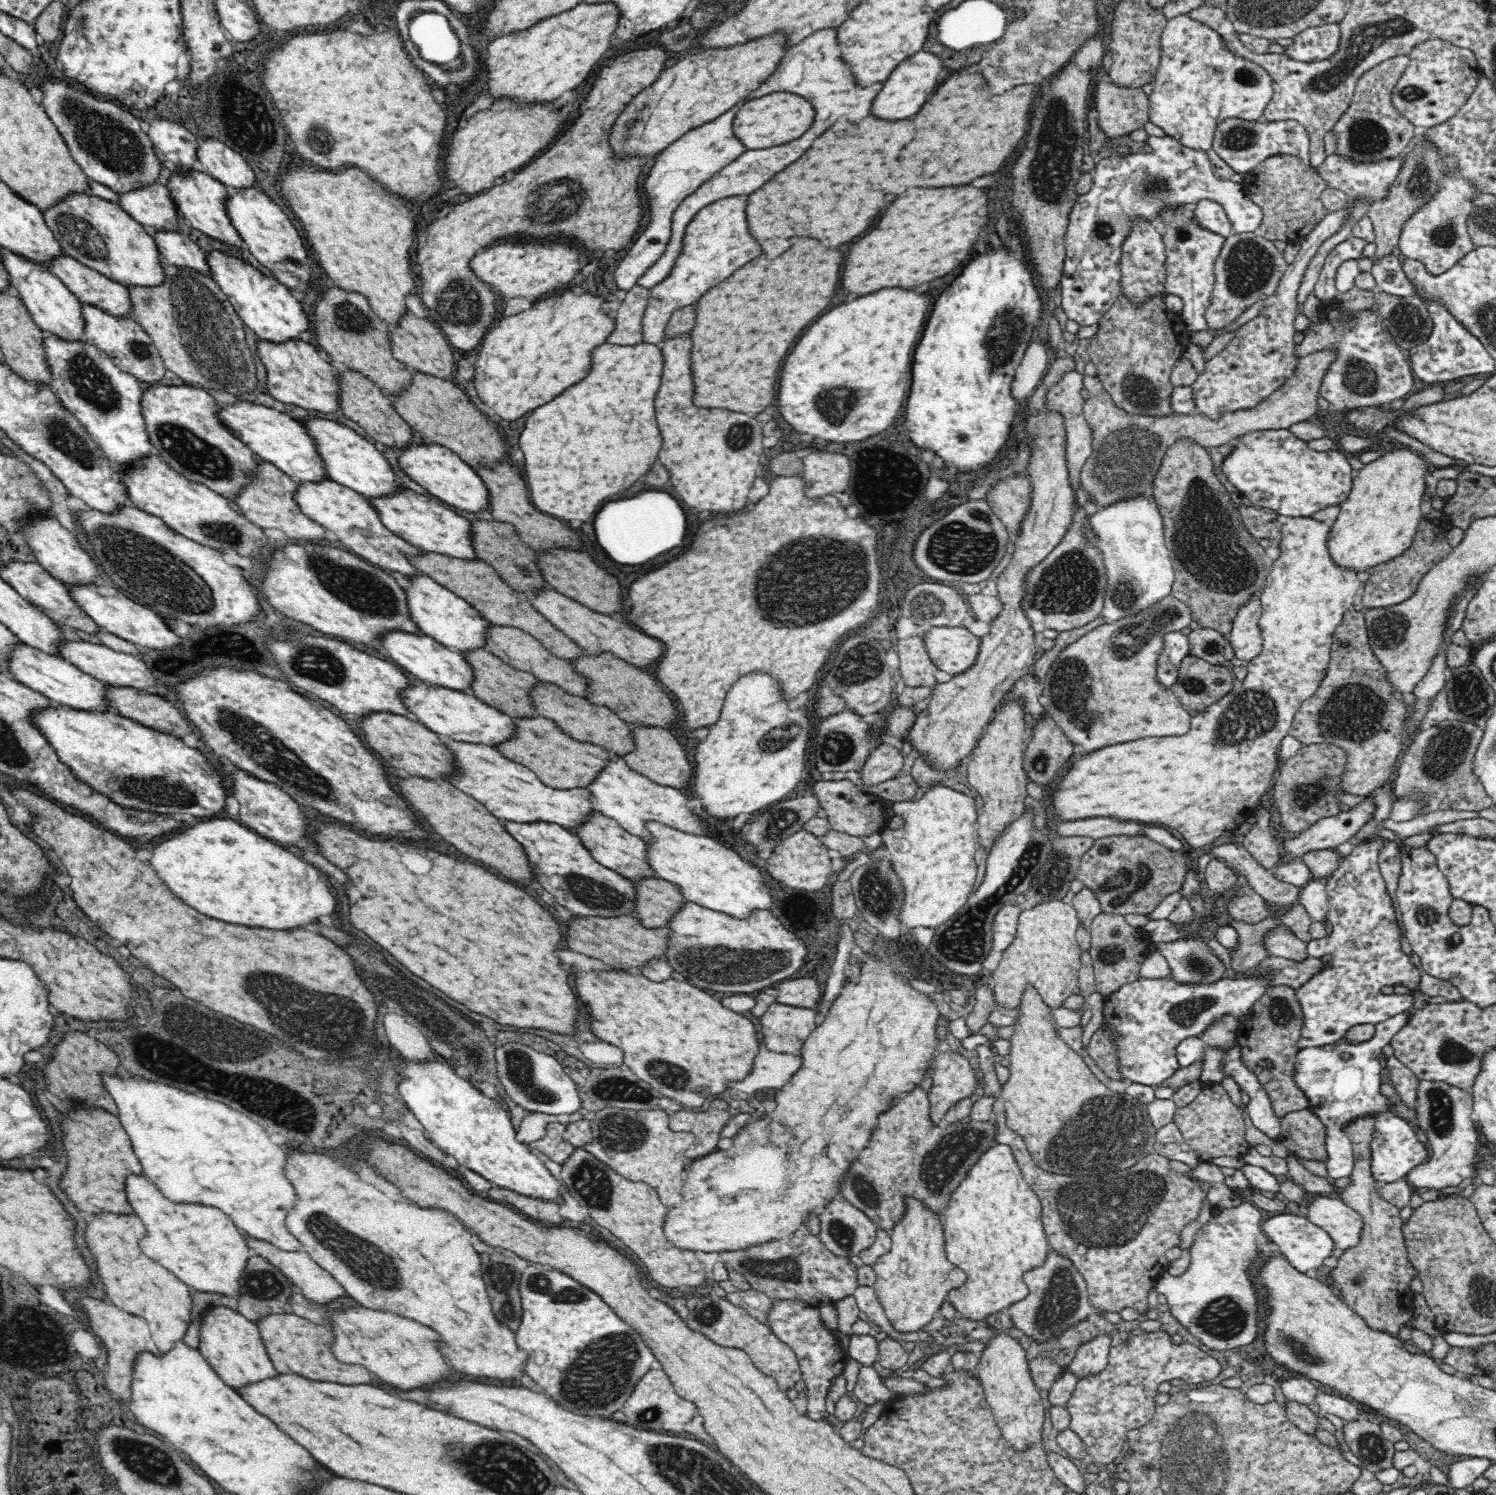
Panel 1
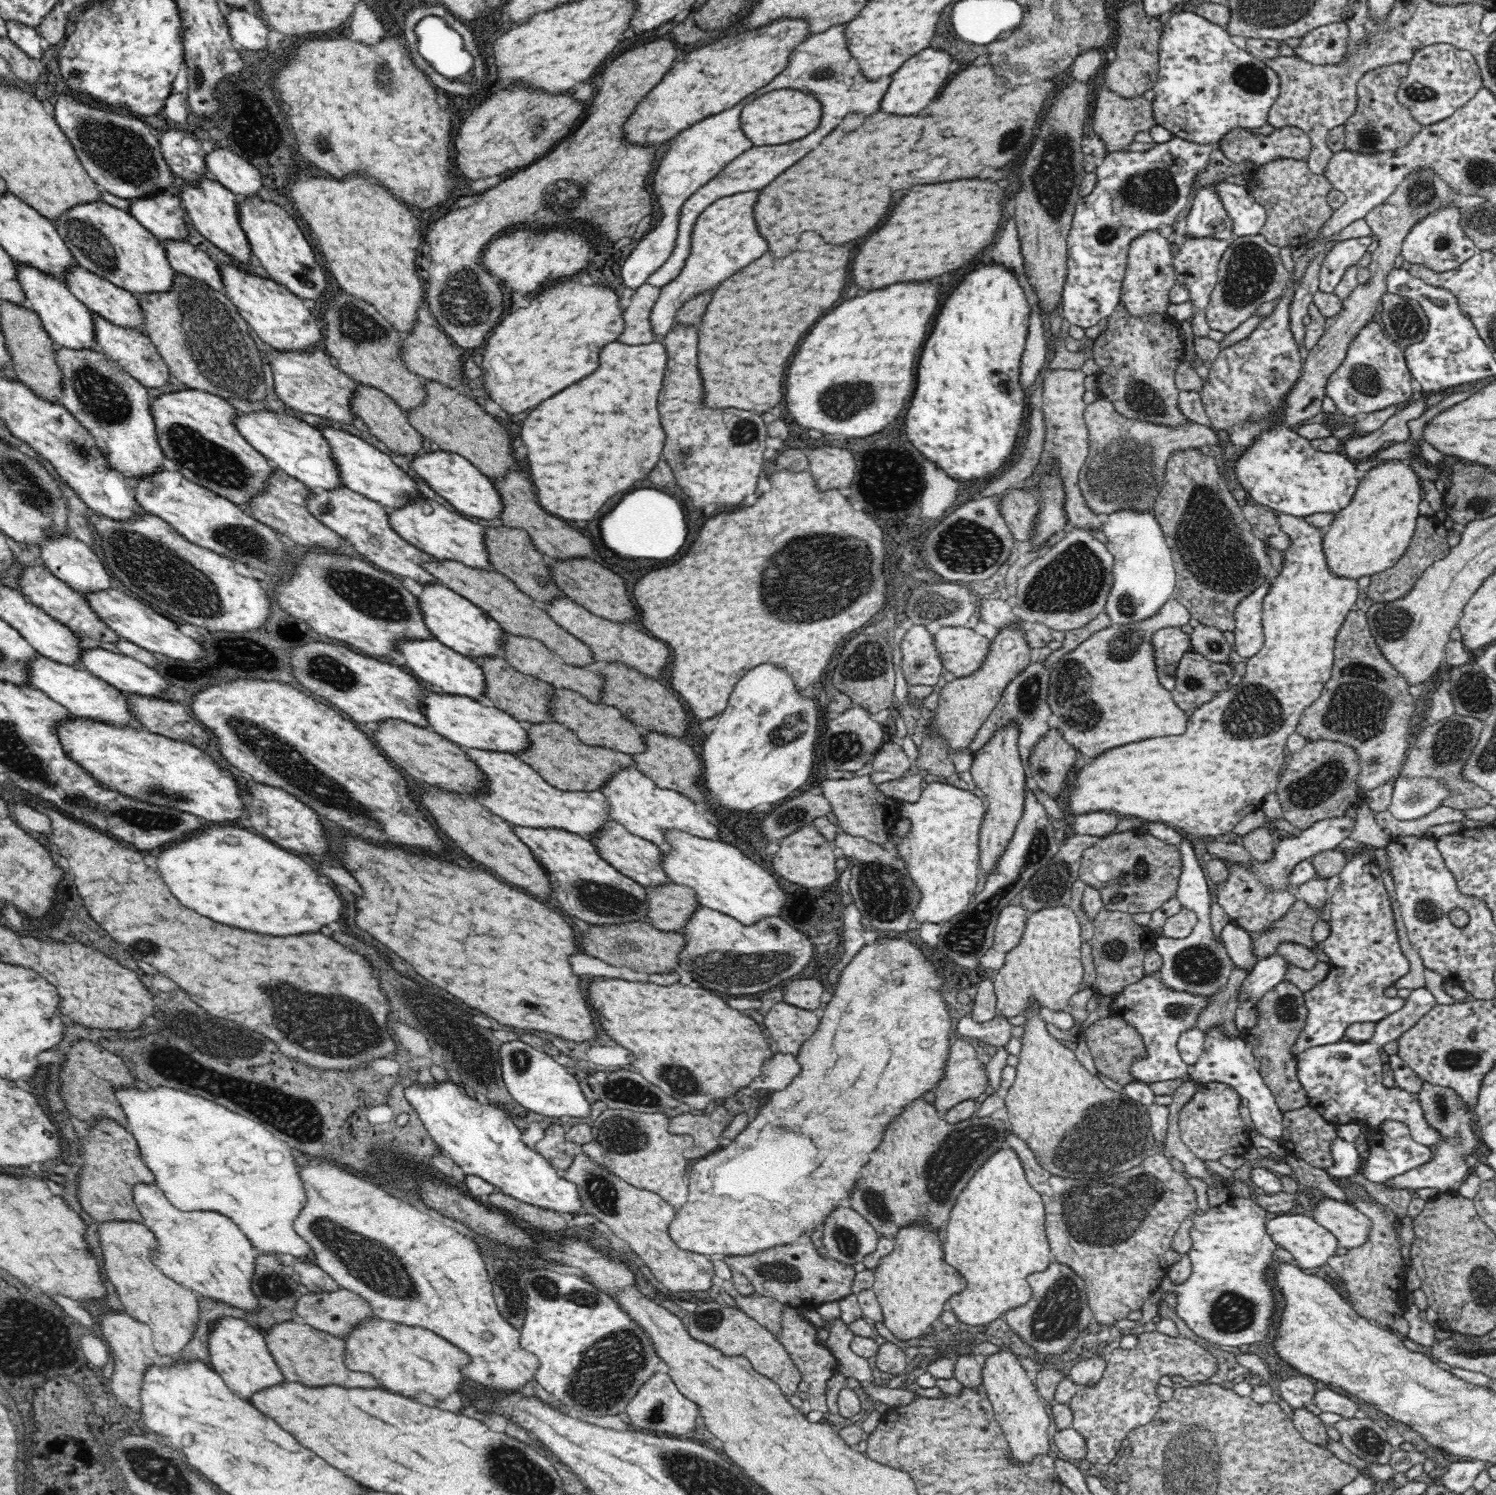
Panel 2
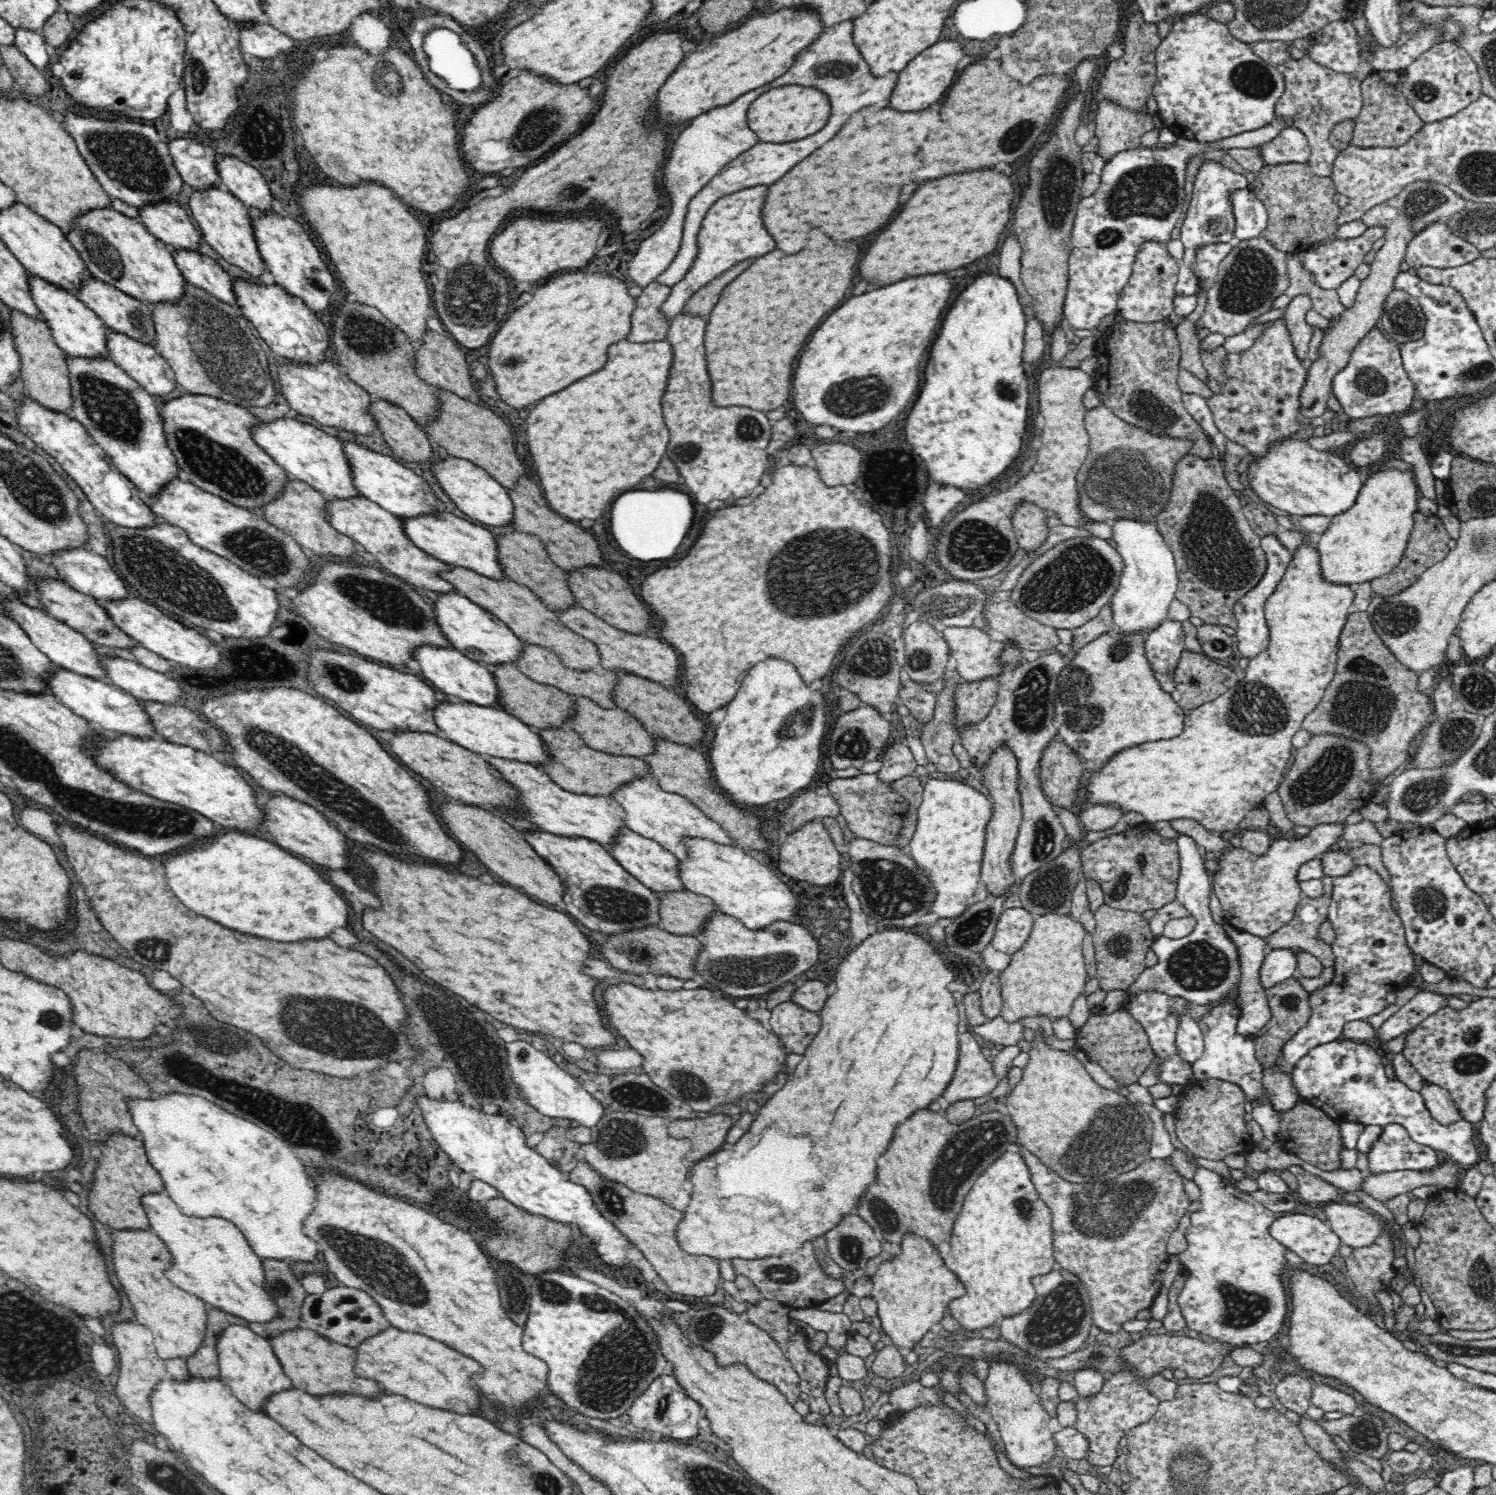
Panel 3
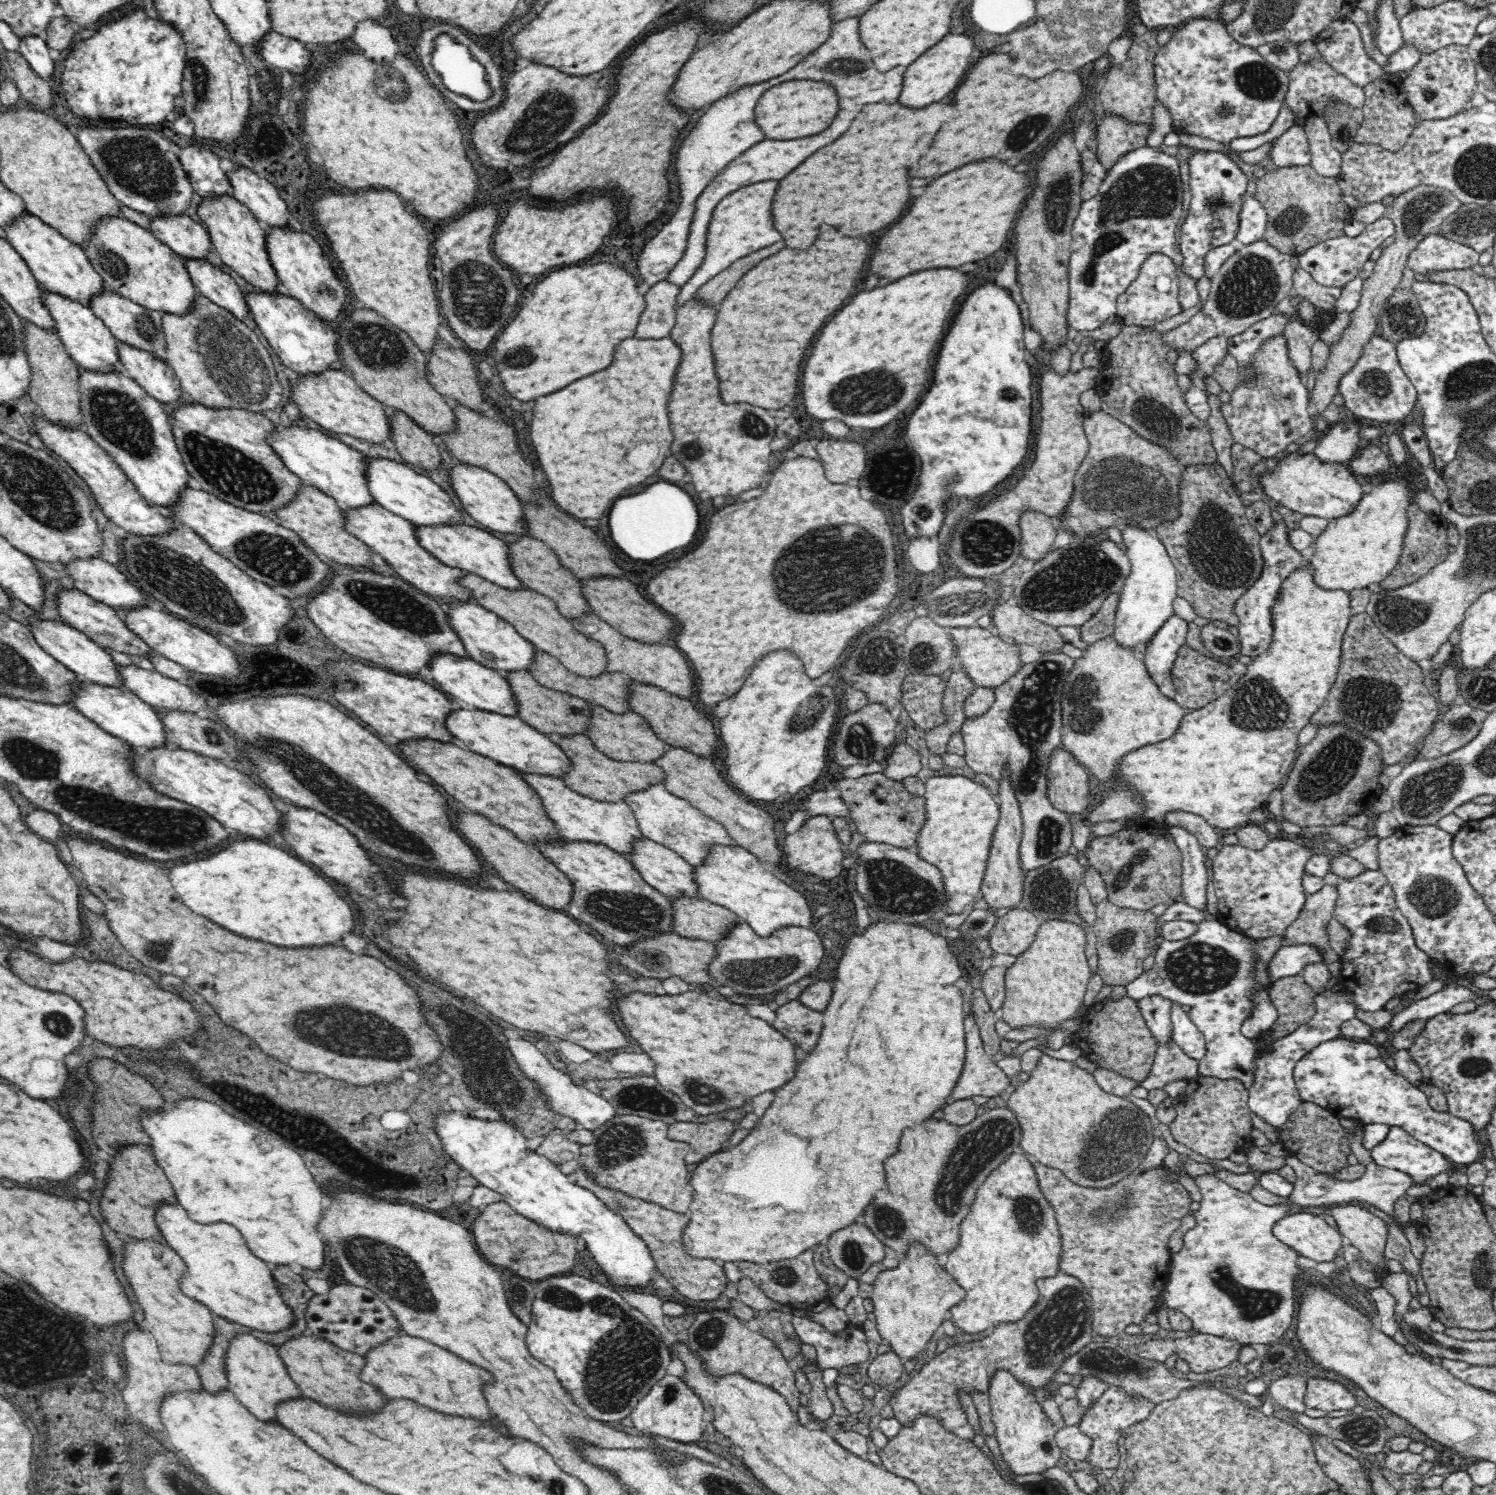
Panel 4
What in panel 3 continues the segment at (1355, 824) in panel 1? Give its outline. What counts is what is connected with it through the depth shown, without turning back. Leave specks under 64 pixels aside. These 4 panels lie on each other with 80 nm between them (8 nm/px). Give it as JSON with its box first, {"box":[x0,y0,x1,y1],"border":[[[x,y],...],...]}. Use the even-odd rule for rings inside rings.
{"box":[1212,821,1346,937],"border":[[[1346,821],[1324,822],[1324,824],[1318,824],[1318,826],[1310,828],[1308,834],[1301,838],[1291,840],[1278,839],[1273,841],[1270,850],[1266,852],[1266,856],[1255,856],[1243,847],[1229,847],[1226,854],[1218,855],[1217,860],[1220,862],[1220,868],[1213,876],[1212,888],[1219,899],[1221,909],[1224,911],[1225,922],[1257,937],[1268,936],[1268,934],[1276,932],[1278,928],[1282,928],[1284,924],[1290,922],[1294,916],[1298,902],[1300,902],[1303,897],[1298,879],[1296,879],[1298,868],[1300,868],[1302,864],[1319,858],[1327,851],[1330,851],[1330,848],[1342,839],[1346,825]]]}

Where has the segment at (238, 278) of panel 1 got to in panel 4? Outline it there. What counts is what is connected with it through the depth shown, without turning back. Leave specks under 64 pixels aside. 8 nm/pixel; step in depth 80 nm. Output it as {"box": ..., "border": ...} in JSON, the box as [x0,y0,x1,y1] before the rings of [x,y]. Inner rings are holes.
{"box":[245,292,341,375],"border":[[[278,292],[248,293],[245,294],[245,300],[250,318],[280,360],[294,373],[308,375],[341,367],[341,362],[338,361],[338,333],[334,325],[306,309],[300,301]]]}

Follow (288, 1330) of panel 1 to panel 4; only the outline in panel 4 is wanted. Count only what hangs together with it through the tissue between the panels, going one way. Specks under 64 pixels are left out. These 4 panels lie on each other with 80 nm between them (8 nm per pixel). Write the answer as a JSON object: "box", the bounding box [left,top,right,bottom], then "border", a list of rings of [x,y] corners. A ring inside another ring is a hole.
{"box":[278,1333,386,1410],"border":[[[313,1333],[298,1334],[295,1338],[278,1345],[278,1355],[286,1365],[290,1378],[300,1386],[302,1394],[318,1400],[330,1408],[370,1408],[378,1410],[386,1398],[373,1384],[368,1384],[359,1375],[365,1358],[356,1352],[344,1350],[334,1343],[316,1337]]]}

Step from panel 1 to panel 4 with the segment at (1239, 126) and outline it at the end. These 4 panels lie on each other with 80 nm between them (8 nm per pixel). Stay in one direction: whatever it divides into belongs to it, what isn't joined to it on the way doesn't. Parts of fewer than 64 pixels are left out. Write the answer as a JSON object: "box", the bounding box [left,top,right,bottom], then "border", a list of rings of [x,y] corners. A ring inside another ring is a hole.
{"box":[1268,124,1310,167],"border":[[[1296,124],[1292,125],[1272,142],[1268,154],[1277,167],[1310,164],[1310,145],[1304,129]]]}

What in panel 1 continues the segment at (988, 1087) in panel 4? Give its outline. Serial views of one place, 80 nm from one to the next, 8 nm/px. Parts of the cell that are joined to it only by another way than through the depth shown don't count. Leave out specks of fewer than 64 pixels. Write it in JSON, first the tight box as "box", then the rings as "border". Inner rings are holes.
{"box":[926,1051,978,1125],"border":[[[951,1051],[935,1055],[932,1085],[926,1091],[932,1125],[943,1125],[948,1108],[976,1090],[978,1079],[972,1070],[974,1068],[965,1055]]]}

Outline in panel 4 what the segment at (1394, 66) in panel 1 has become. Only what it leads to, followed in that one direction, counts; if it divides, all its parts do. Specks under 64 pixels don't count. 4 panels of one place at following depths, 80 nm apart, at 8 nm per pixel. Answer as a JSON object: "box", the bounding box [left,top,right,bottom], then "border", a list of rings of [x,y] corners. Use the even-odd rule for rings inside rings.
{"box":[1354,73,1422,152],"border":[[[1387,73],[1385,78],[1370,80],[1366,86],[1362,87],[1362,90],[1365,94],[1363,118],[1362,124],[1358,126],[1354,142],[1363,145],[1380,145],[1394,152],[1400,150],[1422,120],[1407,99],[1402,78]]]}

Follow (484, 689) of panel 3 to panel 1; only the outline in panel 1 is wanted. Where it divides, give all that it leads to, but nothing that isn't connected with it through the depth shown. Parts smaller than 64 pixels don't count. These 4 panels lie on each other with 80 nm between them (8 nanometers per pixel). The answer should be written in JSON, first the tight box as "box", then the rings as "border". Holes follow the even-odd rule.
{"box":[379,630,472,691],"border":[[[390,630],[380,636],[379,649],[390,656],[396,664],[402,664],[404,670],[418,676],[428,684],[437,684],[452,690],[470,691],[472,667],[462,655],[447,650],[443,644],[424,634],[412,634],[403,630]]]}

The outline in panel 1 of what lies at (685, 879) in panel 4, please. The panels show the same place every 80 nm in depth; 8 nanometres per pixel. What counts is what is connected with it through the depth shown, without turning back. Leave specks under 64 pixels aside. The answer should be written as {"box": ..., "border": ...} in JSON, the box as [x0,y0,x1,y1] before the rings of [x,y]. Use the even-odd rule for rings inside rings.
{"box":[570,810,655,878],"border":[[[592,810],[588,816],[576,826],[570,828],[580,843],[585,846],[596,862],[627,878],[640,876],[655,876],[654,869],[650,868],[647,860],[647,844],[638,835],[624,830],[614,819],[604,816],[600,811]]]}

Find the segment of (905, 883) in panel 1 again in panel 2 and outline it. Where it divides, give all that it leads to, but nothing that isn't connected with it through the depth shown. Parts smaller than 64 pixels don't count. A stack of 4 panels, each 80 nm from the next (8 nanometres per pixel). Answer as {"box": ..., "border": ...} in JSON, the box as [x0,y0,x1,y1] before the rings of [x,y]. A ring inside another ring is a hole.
{"box":[888,782,984,923],"border":[[[938,782],[925,785],[918,802],[899,802],[898,814],[910,820],[910,829],[902,836],[892,834],[888,841],[896,845],[892,853],[900,857],[908,878],[918,891],[912,921],[945,923],[968,906],[978,886],[978,834],[984,810],[982,800],[973,793]]]}

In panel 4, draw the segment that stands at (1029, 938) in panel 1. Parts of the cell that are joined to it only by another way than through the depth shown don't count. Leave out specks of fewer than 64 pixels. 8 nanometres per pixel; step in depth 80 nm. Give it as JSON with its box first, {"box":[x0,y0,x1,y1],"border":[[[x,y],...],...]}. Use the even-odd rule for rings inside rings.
{"box":[997,920,1092,1028],"border":[[[1044,920],[1034,940],[1004,974],[1005,1001],[997,1018],[1010,1026],[1047,1026],[1053,1028],[1068,1021],[1084,1001],[1092,975],[1086,958],[1086,933],[1069,920]]]}

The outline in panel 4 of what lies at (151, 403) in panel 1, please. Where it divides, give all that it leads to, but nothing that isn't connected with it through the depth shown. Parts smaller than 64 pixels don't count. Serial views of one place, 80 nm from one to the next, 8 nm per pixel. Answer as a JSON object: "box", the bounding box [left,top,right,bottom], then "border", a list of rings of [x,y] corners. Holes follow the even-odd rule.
{"box":[170,401,303,513],"border":[[[194,401],[180,403],[170,415],[170,429],[174,435],[174,443],[180,451],[182,464],[188,471],[188,486],[202,489],[216,495],[220,500],[233,504],[243,510],[259,513],[280,509],[294,498],[294,492],[303,484],[298,476],[293,475],[280,457],[266,443],[266,436],[276,428],[262,413],[252,412],[244,408],[214,408]]]}

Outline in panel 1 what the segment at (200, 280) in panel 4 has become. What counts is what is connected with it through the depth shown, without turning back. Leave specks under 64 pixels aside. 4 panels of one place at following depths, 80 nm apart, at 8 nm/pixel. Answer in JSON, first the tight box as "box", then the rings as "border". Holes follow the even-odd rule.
{"box":[151,231,211,276],"border":[[[151,231],[163,262],[211,276],[205,253],[190,237],[178,231]]]}

